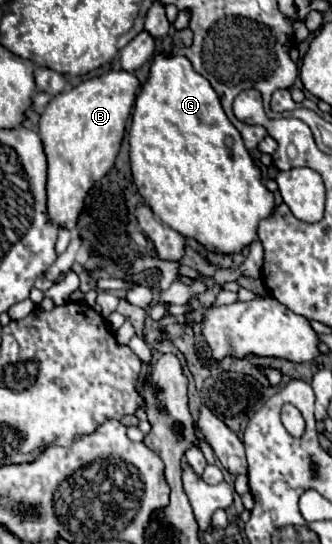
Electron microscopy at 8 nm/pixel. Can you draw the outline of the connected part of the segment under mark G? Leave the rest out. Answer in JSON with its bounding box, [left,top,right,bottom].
[131,54,275,254]

